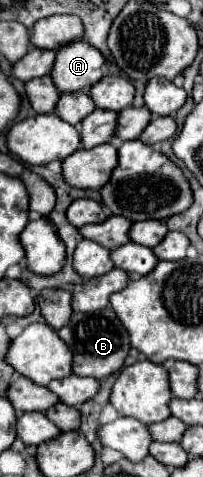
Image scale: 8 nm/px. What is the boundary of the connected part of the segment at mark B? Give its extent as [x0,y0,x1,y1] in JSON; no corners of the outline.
[57,305,131,381]

